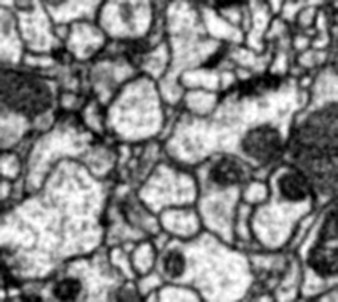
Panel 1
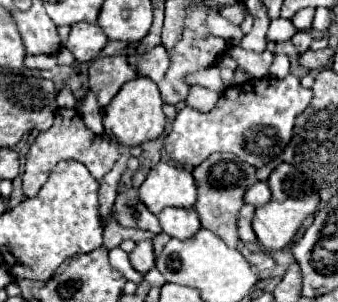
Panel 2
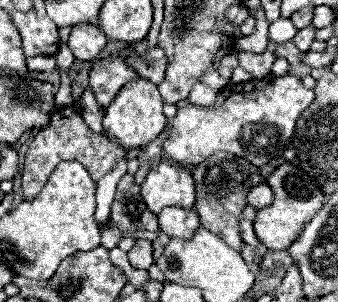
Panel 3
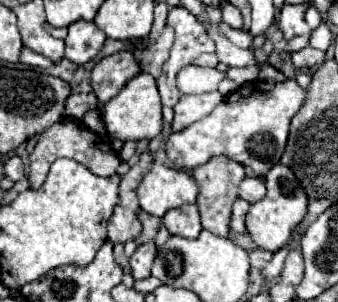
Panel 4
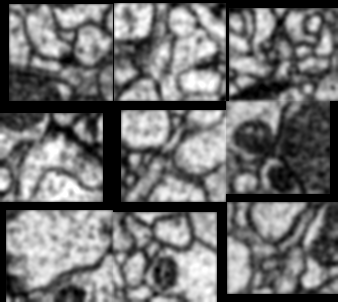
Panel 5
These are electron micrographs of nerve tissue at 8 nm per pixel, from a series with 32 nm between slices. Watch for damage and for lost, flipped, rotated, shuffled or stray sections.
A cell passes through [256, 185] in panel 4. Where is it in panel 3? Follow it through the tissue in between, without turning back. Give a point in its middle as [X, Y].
[262, 196]

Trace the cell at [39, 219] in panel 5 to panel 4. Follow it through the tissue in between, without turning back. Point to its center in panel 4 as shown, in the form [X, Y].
[64, 223]

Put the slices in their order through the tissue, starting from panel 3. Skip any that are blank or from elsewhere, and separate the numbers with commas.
3, 2, 1, 5, 4

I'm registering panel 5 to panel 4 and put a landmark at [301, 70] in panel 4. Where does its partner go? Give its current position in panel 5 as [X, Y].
[304, 77]

